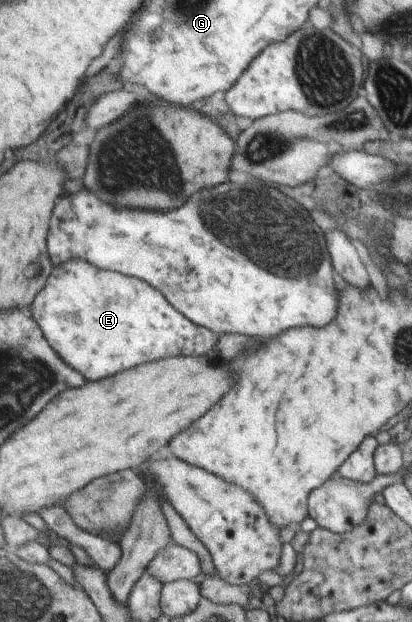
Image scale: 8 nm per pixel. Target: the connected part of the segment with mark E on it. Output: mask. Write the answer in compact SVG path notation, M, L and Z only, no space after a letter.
M85 260L71 268L55 268L67 274L51 278L31 308L51 346L87 380L99 380L167 356L204 356L213 353L219 336L213 330L189 322L165 296L139 278L99 270Z

